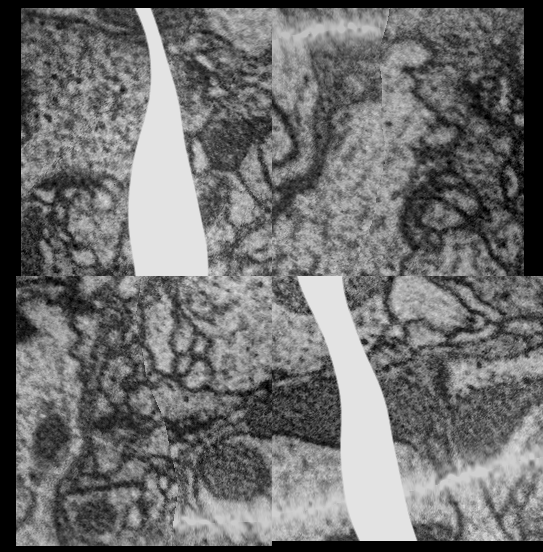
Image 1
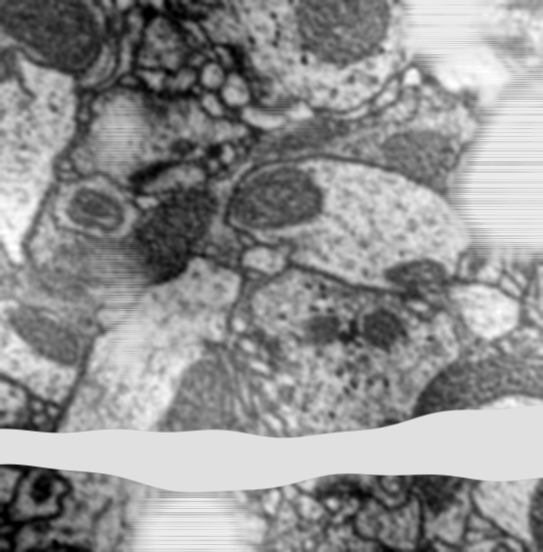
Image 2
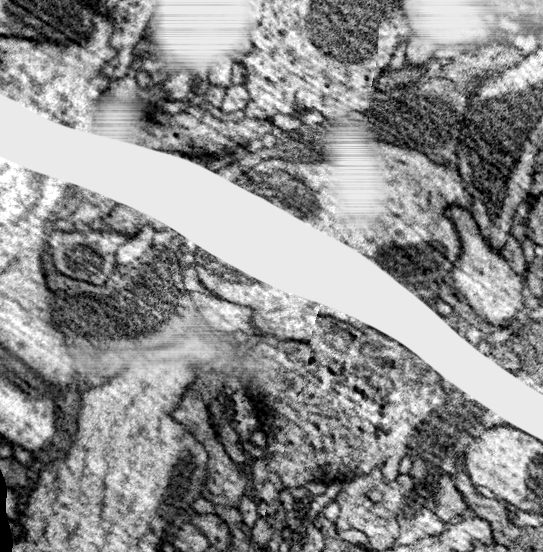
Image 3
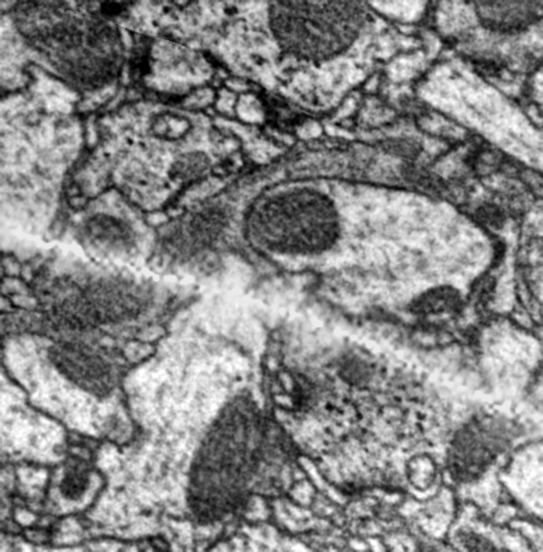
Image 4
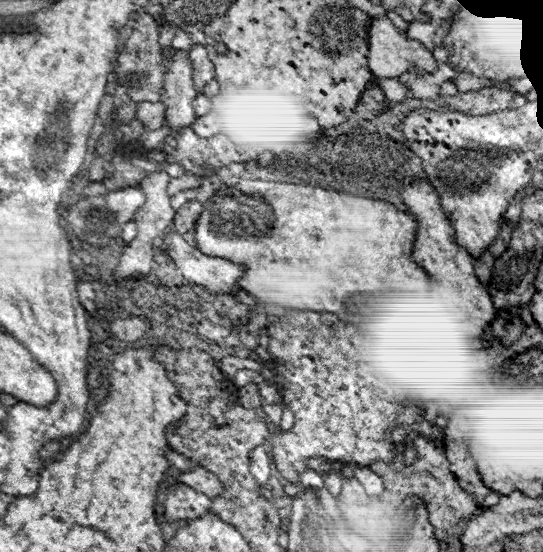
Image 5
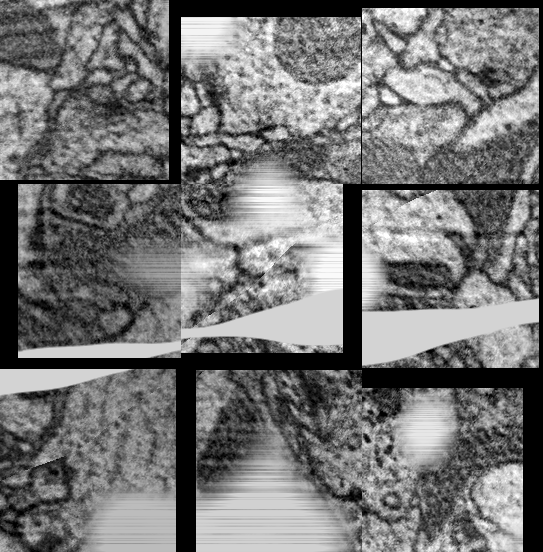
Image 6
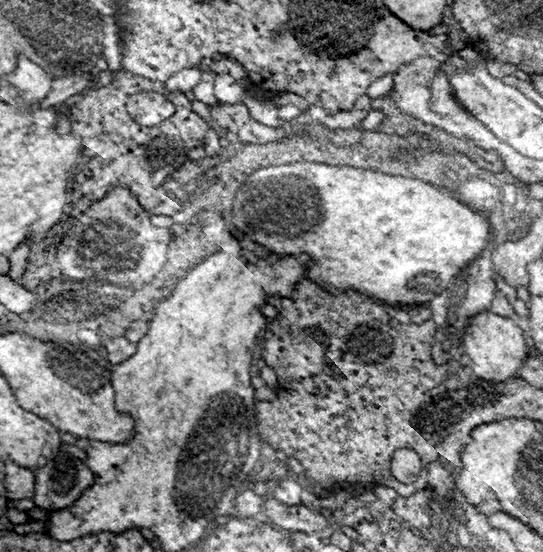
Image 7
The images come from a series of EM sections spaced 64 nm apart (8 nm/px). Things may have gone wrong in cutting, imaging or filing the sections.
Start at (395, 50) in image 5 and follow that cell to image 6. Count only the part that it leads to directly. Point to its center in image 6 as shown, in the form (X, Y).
(424, 85)

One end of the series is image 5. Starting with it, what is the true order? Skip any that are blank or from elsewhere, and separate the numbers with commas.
5, 1, 3, 6, 2, 4, 7

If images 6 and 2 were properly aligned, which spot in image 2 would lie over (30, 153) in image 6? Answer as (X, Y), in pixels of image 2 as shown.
(65, 155)

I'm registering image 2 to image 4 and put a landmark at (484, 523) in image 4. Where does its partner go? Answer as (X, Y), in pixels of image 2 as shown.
(455, 540)

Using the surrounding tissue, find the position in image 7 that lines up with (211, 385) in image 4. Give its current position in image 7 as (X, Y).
(195, 382)

